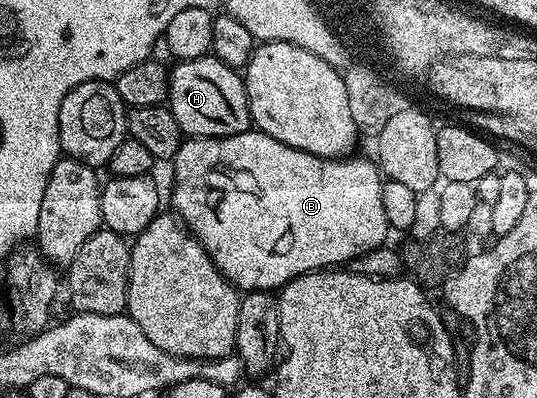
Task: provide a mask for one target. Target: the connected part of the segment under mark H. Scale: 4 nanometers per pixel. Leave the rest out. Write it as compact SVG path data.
M212 54L183 60L169 69L170 95L168 107L180 130L187 137L235 136L251 131L250 103L246 97L243 73L230 68Z

